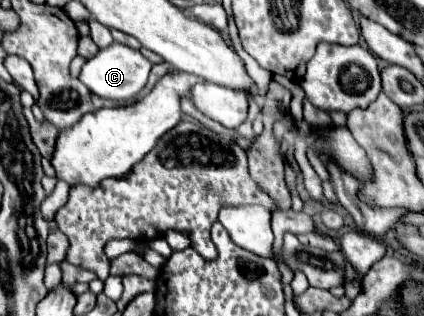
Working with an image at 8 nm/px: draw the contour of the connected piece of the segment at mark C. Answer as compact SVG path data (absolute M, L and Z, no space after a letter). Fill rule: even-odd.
M112 43L104 49L100 49L92 59L88 59L80 71L80 81L98 97L102 99L112 99L112 101L126 101L136 97L146 81L148 81L148 73L152 69L152 63L136 49L130 49L126 45L120 43Z

